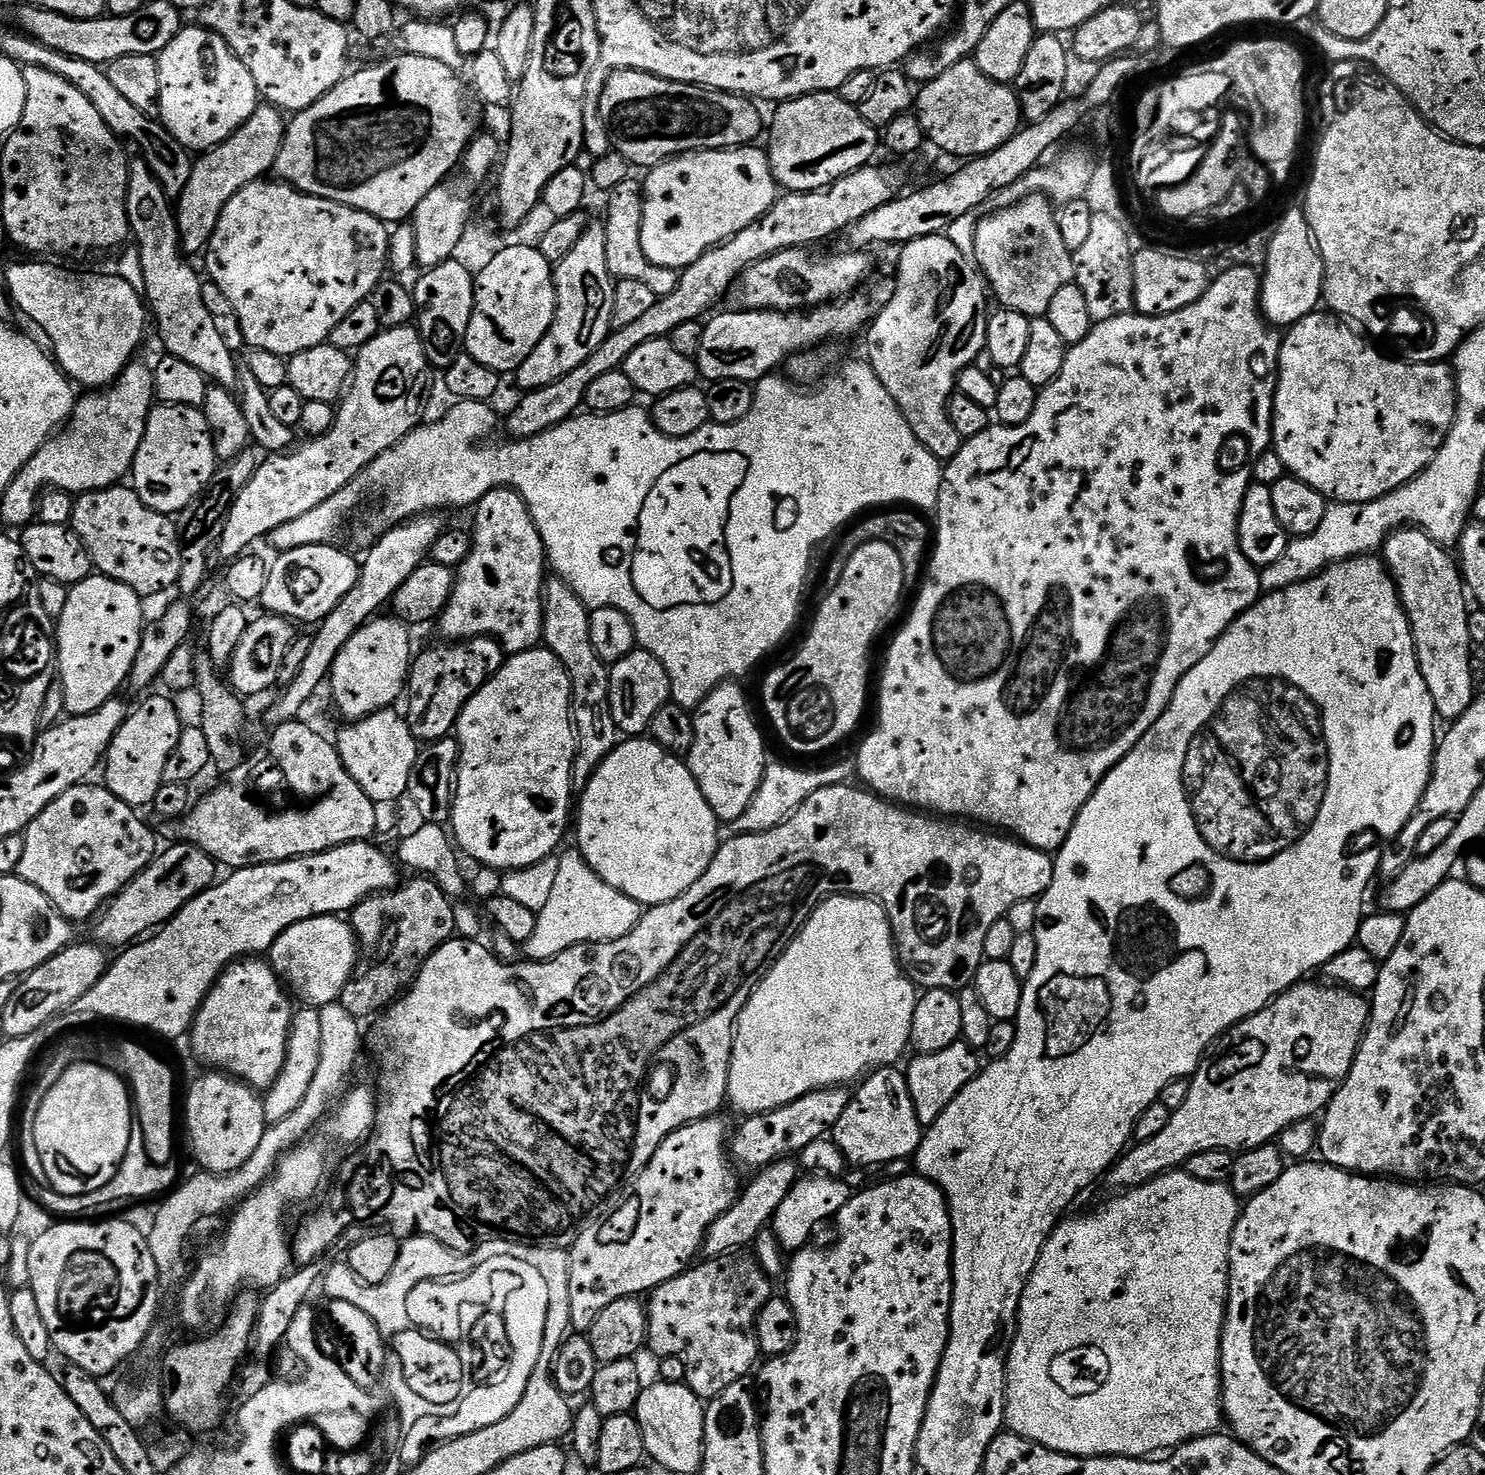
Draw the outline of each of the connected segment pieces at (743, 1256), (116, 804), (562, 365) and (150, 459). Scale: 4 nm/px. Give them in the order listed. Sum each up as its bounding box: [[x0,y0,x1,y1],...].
[[646,1251,774,1402],[15,782,157,922],[514,223,614,392],[130,404,217,517]]

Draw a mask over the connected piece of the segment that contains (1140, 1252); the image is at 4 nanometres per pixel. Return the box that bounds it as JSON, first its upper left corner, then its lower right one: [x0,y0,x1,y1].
[1004,1170,1242,1458]

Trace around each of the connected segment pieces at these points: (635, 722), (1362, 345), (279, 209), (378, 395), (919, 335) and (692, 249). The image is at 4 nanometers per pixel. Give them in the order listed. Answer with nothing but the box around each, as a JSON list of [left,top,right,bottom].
[[608,650,672,738],[1271,310,1456,504],[206,178,389,358],[218,326,430,562],[866,235,990,462],[642,146,778,270]]

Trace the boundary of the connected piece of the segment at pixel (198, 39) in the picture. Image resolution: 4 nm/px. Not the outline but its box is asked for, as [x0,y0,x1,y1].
[156,27,258,154]

